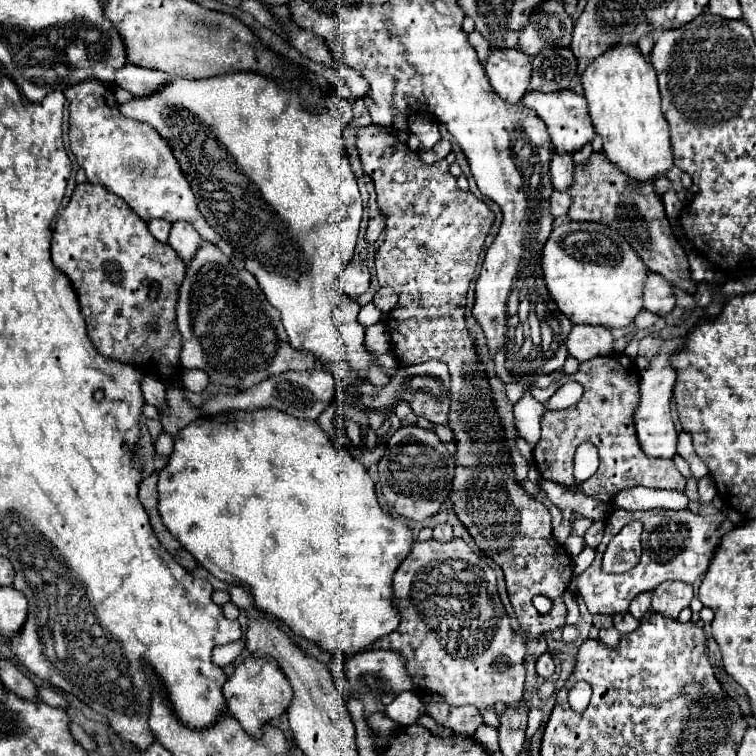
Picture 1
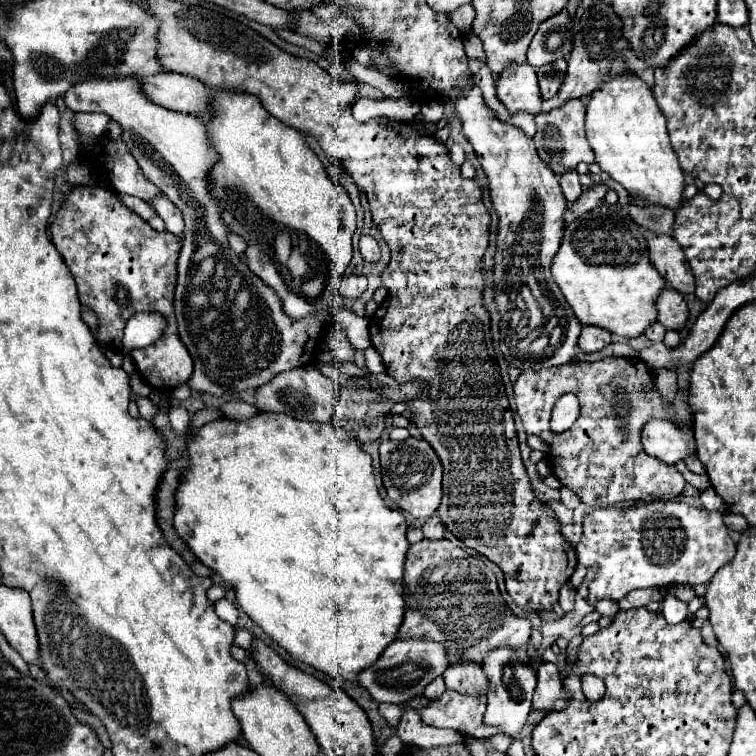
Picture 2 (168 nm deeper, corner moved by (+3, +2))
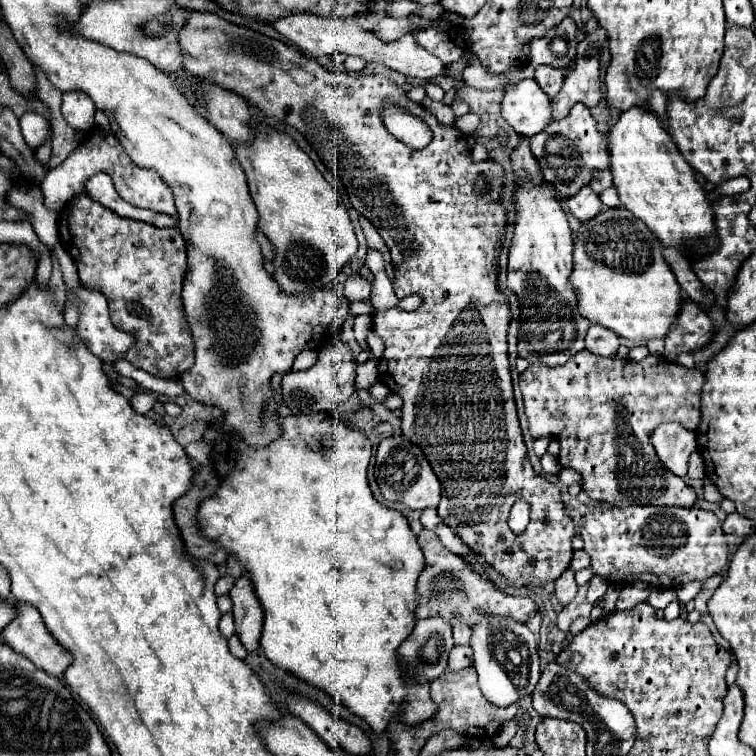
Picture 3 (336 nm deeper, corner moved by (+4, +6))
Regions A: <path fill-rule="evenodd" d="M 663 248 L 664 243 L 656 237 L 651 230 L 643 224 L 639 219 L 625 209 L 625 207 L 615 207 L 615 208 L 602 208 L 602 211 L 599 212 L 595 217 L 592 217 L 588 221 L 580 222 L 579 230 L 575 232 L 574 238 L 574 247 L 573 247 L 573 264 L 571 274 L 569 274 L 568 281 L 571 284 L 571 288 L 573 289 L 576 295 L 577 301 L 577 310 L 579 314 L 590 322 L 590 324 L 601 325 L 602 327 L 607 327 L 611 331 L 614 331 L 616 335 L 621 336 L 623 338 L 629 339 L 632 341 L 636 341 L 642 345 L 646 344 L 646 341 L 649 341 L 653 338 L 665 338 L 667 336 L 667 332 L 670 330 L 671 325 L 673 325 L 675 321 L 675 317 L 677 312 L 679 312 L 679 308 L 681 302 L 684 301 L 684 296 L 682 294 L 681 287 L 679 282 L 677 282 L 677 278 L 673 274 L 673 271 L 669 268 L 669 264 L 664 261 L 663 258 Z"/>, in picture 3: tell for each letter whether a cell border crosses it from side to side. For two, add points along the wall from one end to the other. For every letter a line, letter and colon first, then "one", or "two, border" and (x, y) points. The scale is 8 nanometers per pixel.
A: one

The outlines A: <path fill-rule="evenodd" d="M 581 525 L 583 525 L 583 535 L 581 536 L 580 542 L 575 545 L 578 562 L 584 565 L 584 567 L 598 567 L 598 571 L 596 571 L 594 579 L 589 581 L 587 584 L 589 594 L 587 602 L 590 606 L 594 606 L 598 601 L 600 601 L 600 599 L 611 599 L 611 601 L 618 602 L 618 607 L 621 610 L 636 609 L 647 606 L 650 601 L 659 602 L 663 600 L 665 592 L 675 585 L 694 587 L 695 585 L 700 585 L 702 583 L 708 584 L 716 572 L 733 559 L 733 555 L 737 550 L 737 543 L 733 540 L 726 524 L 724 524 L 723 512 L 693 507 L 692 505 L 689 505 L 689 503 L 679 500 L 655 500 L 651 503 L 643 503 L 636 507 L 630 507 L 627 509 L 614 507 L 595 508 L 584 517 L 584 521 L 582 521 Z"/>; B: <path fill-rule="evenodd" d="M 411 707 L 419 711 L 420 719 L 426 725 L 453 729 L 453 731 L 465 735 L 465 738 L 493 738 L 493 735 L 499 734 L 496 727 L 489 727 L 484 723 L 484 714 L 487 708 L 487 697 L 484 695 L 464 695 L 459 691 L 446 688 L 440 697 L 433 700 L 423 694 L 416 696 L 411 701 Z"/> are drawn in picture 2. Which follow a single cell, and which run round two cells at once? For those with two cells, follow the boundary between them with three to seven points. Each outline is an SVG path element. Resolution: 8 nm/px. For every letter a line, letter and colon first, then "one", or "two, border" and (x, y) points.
A: two, border (665, 591), (657, 587), (637, 588), (631, 590), (617, 601)
B: one

